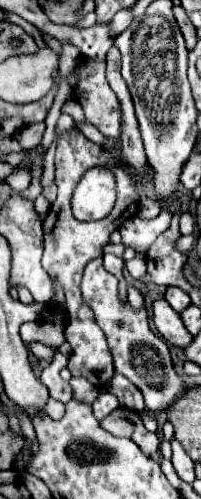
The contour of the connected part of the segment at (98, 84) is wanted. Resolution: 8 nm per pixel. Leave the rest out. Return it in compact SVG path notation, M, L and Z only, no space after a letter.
M85 58L79 62L75 96L85 112L85 118L95 124L103 136L119 138L121 108L105 78L105 62L89 62Z

